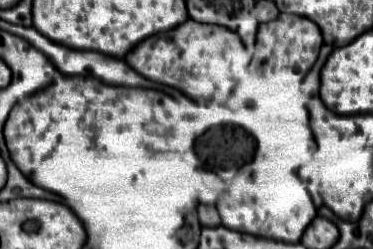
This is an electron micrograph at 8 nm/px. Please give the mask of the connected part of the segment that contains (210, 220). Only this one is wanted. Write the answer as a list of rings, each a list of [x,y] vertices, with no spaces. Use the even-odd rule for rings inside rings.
[[[199,205],[197,207],[197,215],[199,215],[199,221],[201,221],[203,227],[221,225],[221,219],[219,219],[219,213],[217,213],[215,205]]]

